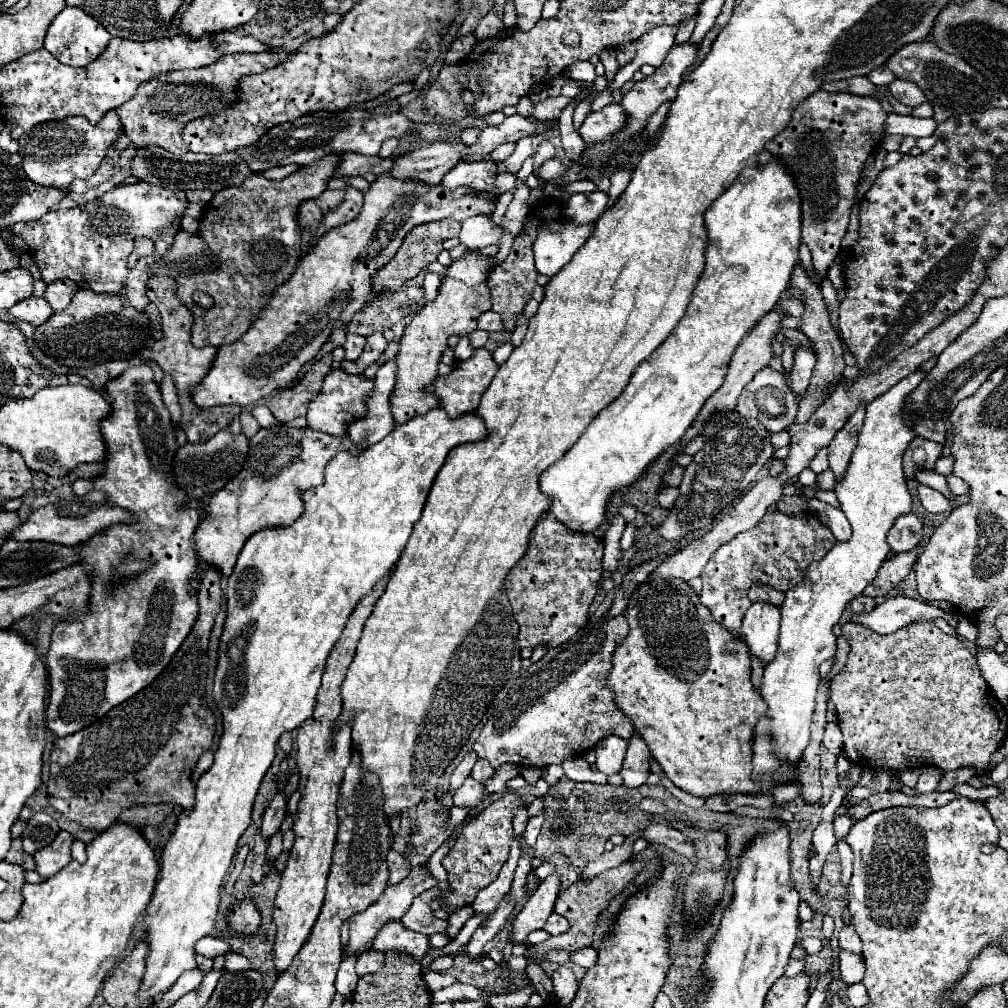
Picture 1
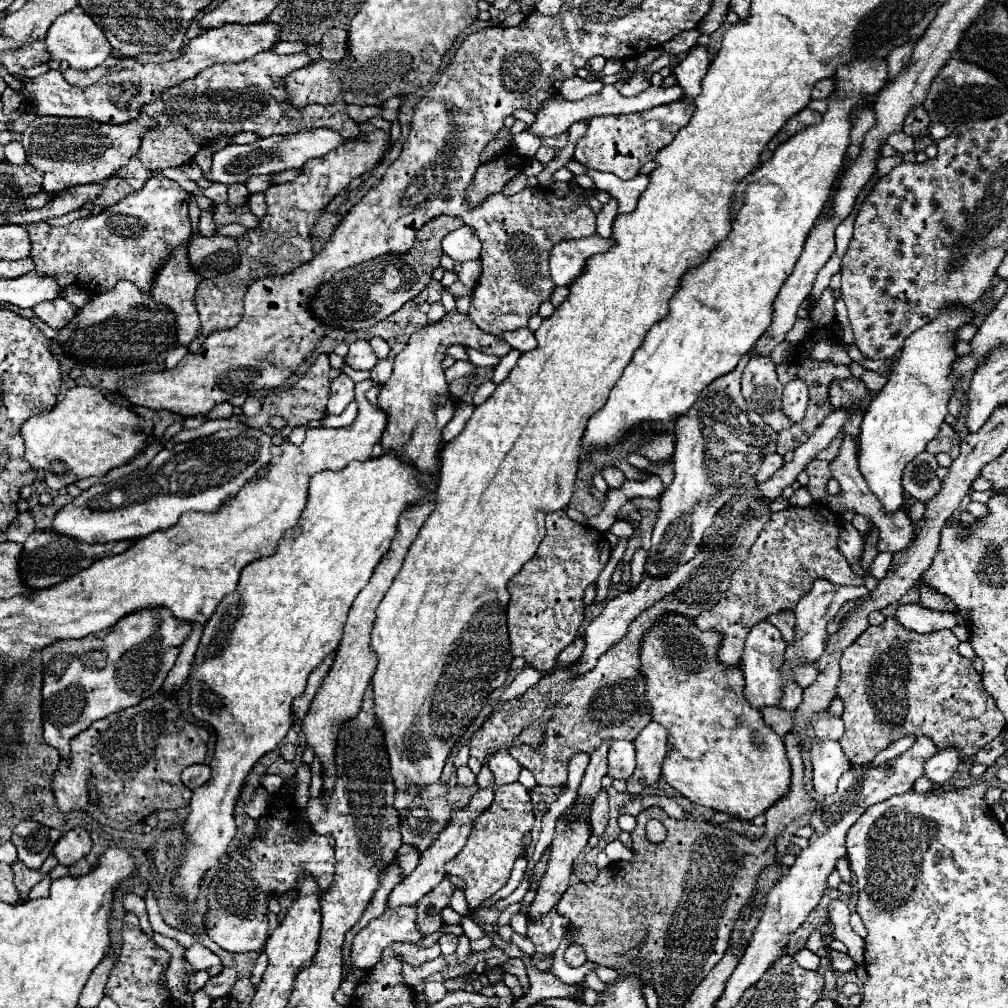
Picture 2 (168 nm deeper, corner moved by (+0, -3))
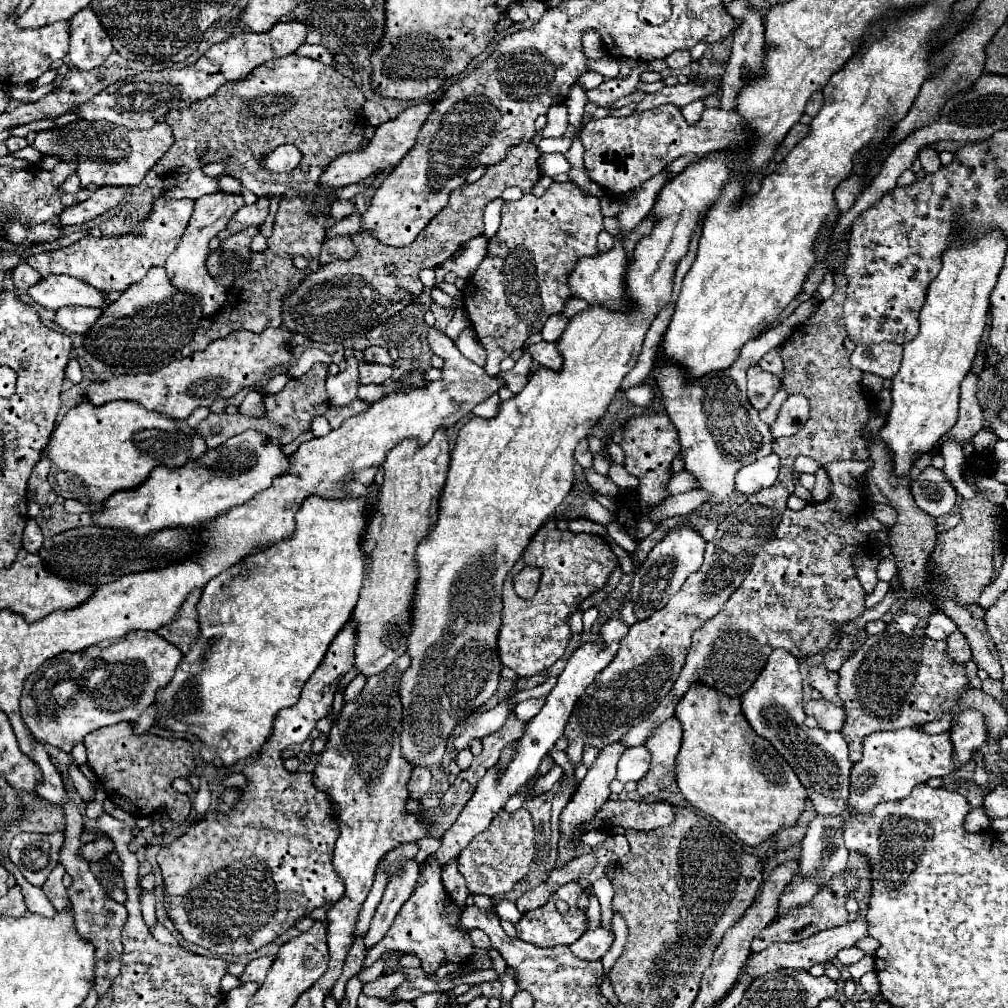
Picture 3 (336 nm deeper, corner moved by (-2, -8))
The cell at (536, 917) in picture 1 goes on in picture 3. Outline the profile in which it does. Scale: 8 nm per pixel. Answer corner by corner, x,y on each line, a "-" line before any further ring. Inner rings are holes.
618,741
612,743
610,747
602,749
600,755
598,755
598,759
594,761
594,765
588,769
586,777
578,785
576,793
572,795
570,803
564,807
564,811
560,815
560,831
562,831
562,837
560,837
560,843
558,843
558,847
560,847
558,865
566,865
570,859
576,857
576,847
578,847
580,839
574,841
574,837
570,837
570,835
576,835
576,831
580,829
582,823
588,823
590,819
594,819
594,815
602,807
602,803
606,803
610,799
610,783
616,779
616,763
618,763
618,759
622,757
624,751
626,751
626,747
622,747
622,743
618,743

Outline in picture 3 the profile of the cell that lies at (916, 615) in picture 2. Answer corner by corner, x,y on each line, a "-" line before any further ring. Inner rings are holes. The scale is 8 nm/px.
934,613
932,617
930,617
930,621
928,621
928,627
926,627
926,637
930,637
930,639
936,639
936,641
944,641
950,633
954,633
958,627
956,627
956,623
948,617
948,615
944,615
944,613

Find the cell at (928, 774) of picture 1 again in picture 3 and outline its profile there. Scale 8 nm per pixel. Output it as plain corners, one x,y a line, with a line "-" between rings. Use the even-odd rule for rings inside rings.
966,707
960,713
960,719
954,721
950,731
954,743
954,761
958,767
964,767
972,759
972,751
986,745
988,741
988,727
986,717
972,707

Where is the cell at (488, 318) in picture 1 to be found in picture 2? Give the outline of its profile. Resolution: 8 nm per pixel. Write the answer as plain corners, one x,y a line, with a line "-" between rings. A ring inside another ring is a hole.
520,328
516,332
508,332
508,334
502,334
502,338
516,350
520,352
528,352
532,348
536,348
536,338
534,334
528,330
528,328

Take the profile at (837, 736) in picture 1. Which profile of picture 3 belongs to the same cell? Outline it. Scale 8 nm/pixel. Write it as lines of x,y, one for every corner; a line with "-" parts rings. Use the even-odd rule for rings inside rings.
806,701
804,705
806,715
816,717
824,731
842,731
844,725
844,711
828,701

